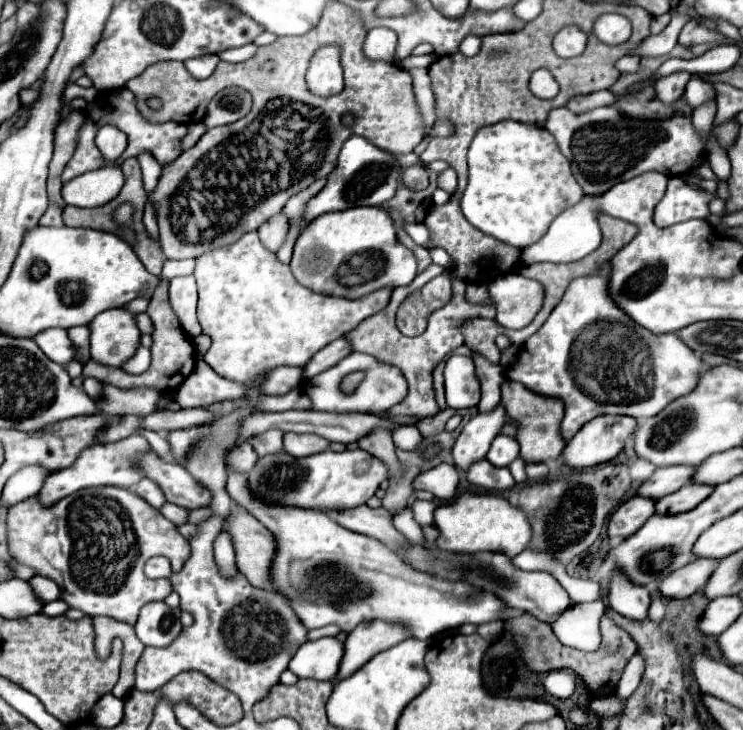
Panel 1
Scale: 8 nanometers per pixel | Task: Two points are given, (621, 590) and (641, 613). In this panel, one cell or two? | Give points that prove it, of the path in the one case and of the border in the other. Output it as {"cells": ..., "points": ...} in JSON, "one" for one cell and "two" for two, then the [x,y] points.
{"cells":"one","points":[[630,601]]}

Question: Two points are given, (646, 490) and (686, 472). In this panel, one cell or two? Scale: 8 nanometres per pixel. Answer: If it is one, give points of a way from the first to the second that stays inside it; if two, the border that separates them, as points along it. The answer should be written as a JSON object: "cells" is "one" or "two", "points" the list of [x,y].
{"cells":"one","points":[[666,481]]}

